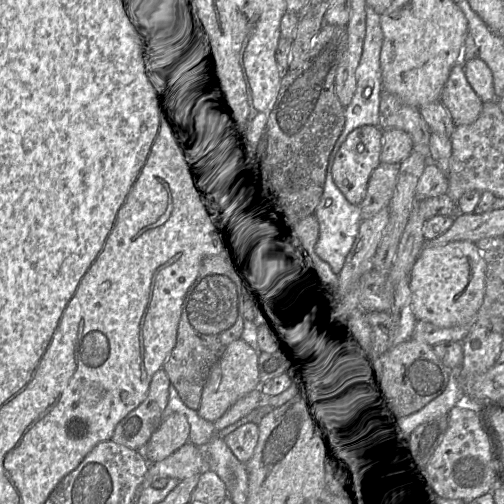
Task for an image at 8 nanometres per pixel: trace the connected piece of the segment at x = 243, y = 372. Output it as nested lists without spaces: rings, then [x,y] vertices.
[[[242,338],[233,341],[213,366],[204,386],[199,415],[212,423],[222,417],[227,410],[249,392],[259,389],[258,353]]]

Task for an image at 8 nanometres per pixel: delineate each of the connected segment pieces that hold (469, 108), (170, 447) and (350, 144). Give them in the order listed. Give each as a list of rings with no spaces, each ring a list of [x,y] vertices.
[[[457,63],[451,69],[440,102],[448,110],[456,126],[471,124],[479,117],[483,102],[467,81],[463,63]]]
[[[174,413],[162,421],[152,434],[144,449],[144,455],[150,463],[160,462],[189,441],[190,425],[187,418]]]
[[[370,125],[358,127],[348,135],[336,154],[332,168],[333,181],[352,205],[359,206],[364,200],[369,178],[381,163],[382,135],[383,130],[380,127]]]

